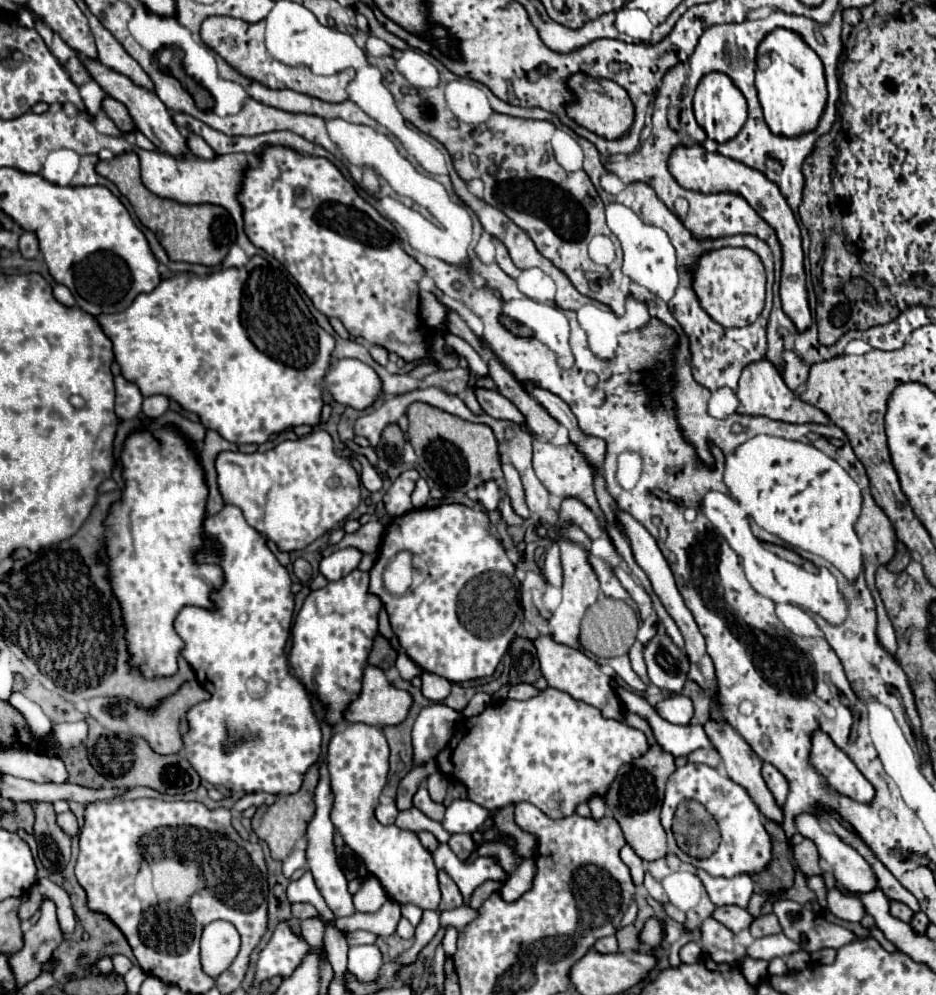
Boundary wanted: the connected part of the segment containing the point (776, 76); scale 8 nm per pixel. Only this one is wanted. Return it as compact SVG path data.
M775 29L761 41L757 49L757 61L755 87L769 131L783 137L799 137L811 133L821 119L827 101L825 71L817 53L797 33Z

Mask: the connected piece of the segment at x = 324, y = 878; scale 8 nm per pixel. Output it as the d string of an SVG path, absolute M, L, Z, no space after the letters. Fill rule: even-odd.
M323 767L323 775L319 781L319 789L315 793L315 799L317 799L317 813L313 817L313 825L309 825L309 829L307 829L307 843L309 843L307 869L313 873L315 885L317 885L319 893L323 895L325 903L329 905L329 909L335 913L335 917L351 917L355 913L351 893L347 891L347 879L335 861L335 851L333 851L333 841L331 841L333 839L333 823L327 817L329 807L331 807L331 791L329 791L329 777L327 777L325 767Z

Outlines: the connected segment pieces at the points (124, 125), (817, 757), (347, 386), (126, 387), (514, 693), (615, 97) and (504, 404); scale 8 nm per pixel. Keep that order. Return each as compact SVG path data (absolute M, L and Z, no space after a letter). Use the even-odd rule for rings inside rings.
M105 97L101 107L115 121L115 125L121 129L121 133L131 135L137 131L137 125L133 125L133 117L129 117L129 111L125 111L125 105L121 105L119 101L115 101L113 97Z
M817 731L813 735L811 765L827 779L827 783L837 793L861 803L869 803L873 799L875 791L871 783L859 773L853 761L833 745L829 735L825 735L823 731Z
M341 359L331 365L325 383L337 403L357 411L365 411L381 395L381 379L369 365L357 359Z
M121 375L115 377L115 389L117 389L117 399L115 399L115 413L119 419L133 419L141 411L143 395L137 385L129 383Z
M521 683L521 685L511 687L509 697L511 697L511 699L531 699L531 697L537 697L537 693L541 693L541 691L539 691L535 685L525 685L525 683Z
M577 73L577 75L571 75L567 85L571 87L571 91L575 93L575 103L567 107L567 115L581 127L597 133L599 137L605 137L605 139L621 139L625 137L625 133L629 133L631 125L633 125L633 119L635 119L635 107L627 95L627 91L623 87L619 87L617 83L609 81L609 79L591 79L589 75L585 73ZM597 81L603 89L603 93L591 89L591 83Z
M475 387L475 397L477 397L479 405L483 407L483 411L489 413L491 417L505 419L505 421L513 421L517 425L525 425L525 419L519 413L519 409L507 397L503 397L499 391Z

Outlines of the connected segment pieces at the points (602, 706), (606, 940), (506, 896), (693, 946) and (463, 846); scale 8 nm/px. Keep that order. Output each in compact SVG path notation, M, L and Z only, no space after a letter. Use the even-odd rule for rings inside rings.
M551 635L537 637L533 643L535 643L535 649L537 649L539 663L541 663L541 673L547 679L549 687L565 691L573 699L579 699L583 703L589 703L589 705L597 707L603 713L603 717L623 719L625 705L619 701L617 693L609 685L611 677L607 677L593 659L589 659L585 653L581 653L581 651L577 651L573 647L567 647L567 645L561 645L561 643L553 641Z
M603 937L595 945L597 953L617 953L617 939L615 937Z
M527 857L503 885L503 889L501 889L503 901L517 901L517 897L521 897L521 893L527 893L533 887L535 873L537 873L537 863L533 857Z
M687 943L687 945L683 945L681 951L679 951L679 957L681 957L681 963L699 961L701 959L701 945L699 943Z
M451 835L451 839L449 839L447 845L453 849L453 853L455 853L461 861L467 859L469 853L473 851L473 847L475 847L471 835Z

